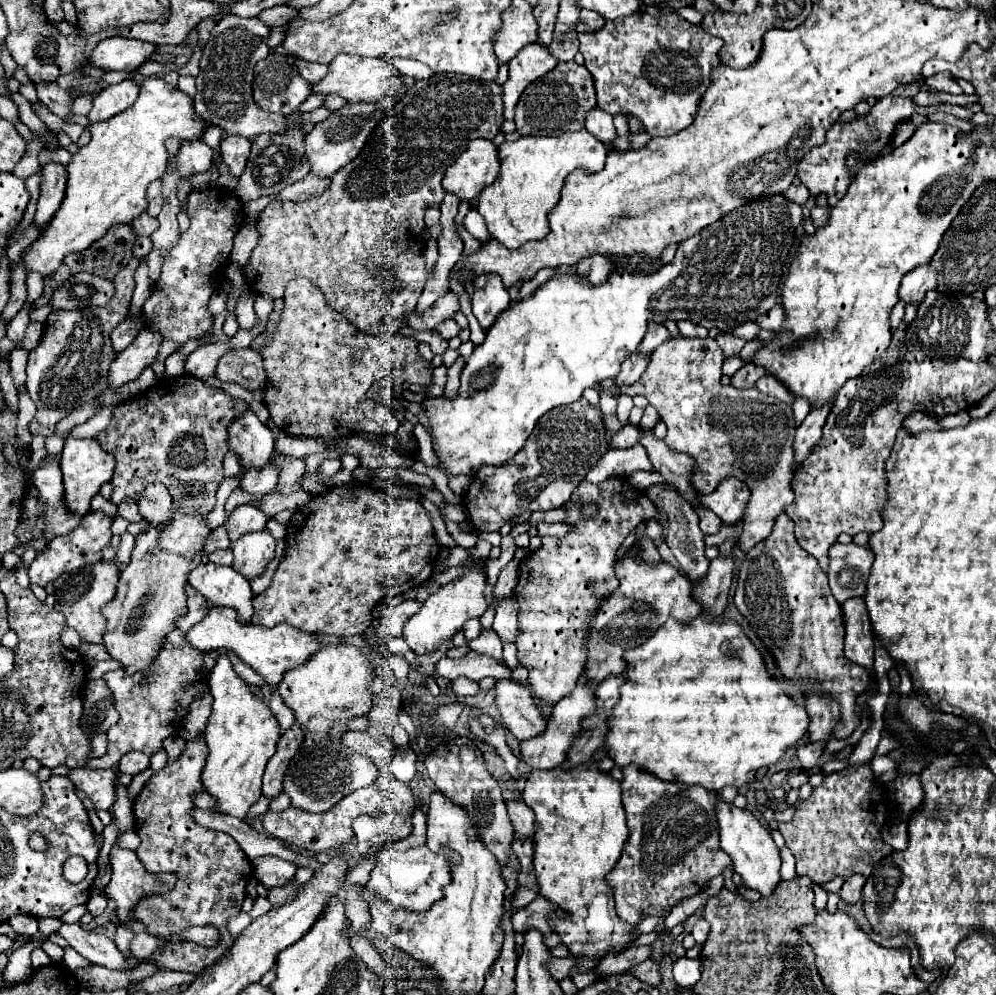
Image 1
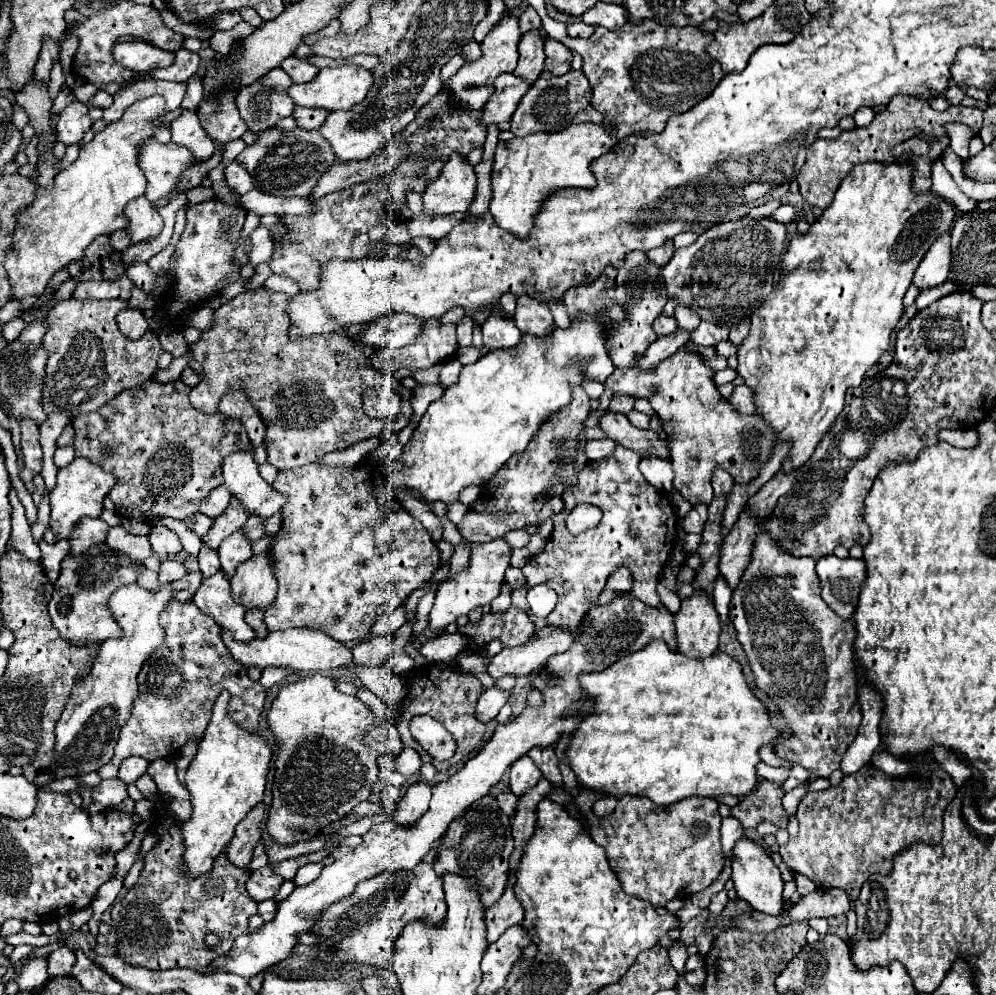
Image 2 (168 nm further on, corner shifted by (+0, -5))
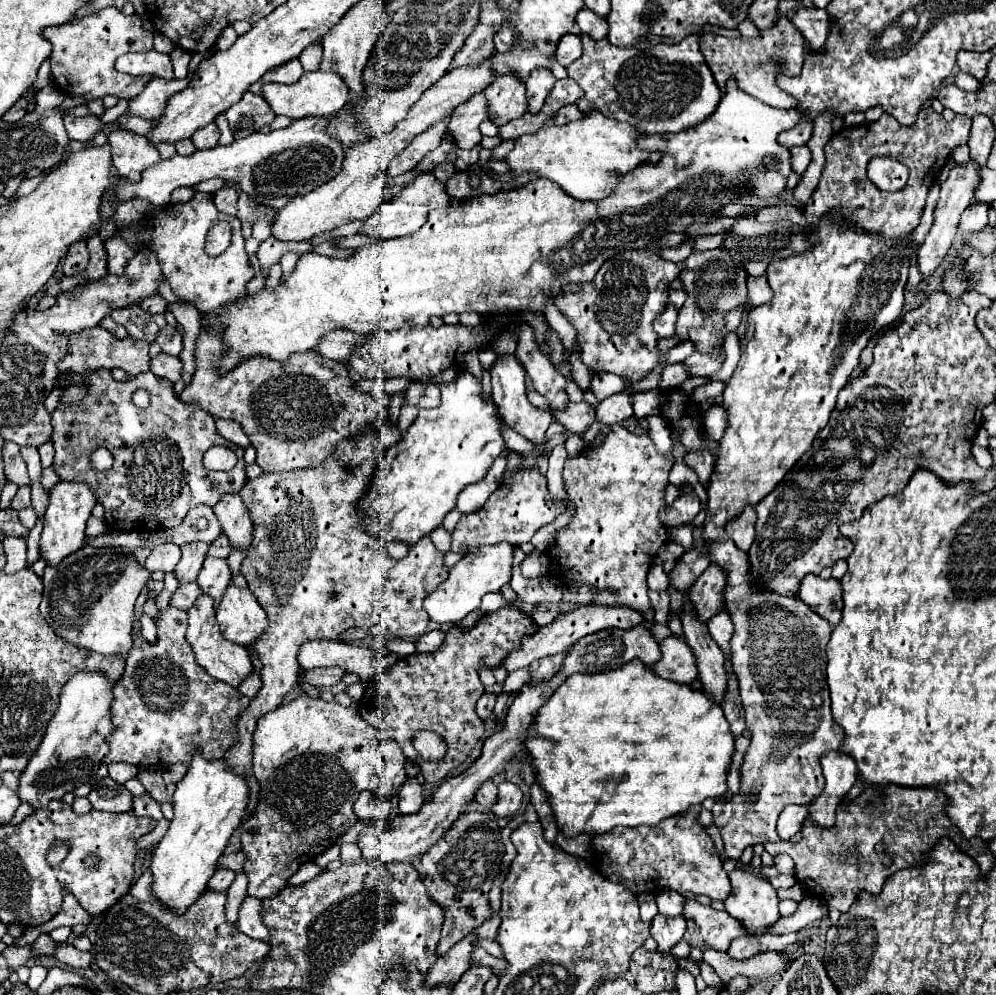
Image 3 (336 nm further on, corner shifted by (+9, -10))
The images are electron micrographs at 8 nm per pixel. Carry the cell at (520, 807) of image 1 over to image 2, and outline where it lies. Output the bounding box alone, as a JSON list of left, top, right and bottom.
[497,790,517,818]

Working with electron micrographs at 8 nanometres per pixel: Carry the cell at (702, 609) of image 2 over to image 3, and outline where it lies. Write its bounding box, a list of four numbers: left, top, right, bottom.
[654,637,696,683]

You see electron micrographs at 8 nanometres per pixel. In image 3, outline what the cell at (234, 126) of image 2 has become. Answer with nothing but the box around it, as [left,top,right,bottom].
[192,123,220,149]

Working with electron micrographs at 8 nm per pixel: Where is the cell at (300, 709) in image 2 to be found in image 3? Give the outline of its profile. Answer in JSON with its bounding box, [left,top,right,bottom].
[242,695,407,899]

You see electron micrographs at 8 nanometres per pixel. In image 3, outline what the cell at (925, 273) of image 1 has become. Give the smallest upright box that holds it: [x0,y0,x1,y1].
[918,161,980,277]

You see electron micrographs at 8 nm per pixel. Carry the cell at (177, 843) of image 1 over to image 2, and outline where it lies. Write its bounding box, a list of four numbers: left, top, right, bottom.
[111,806,257,974]

